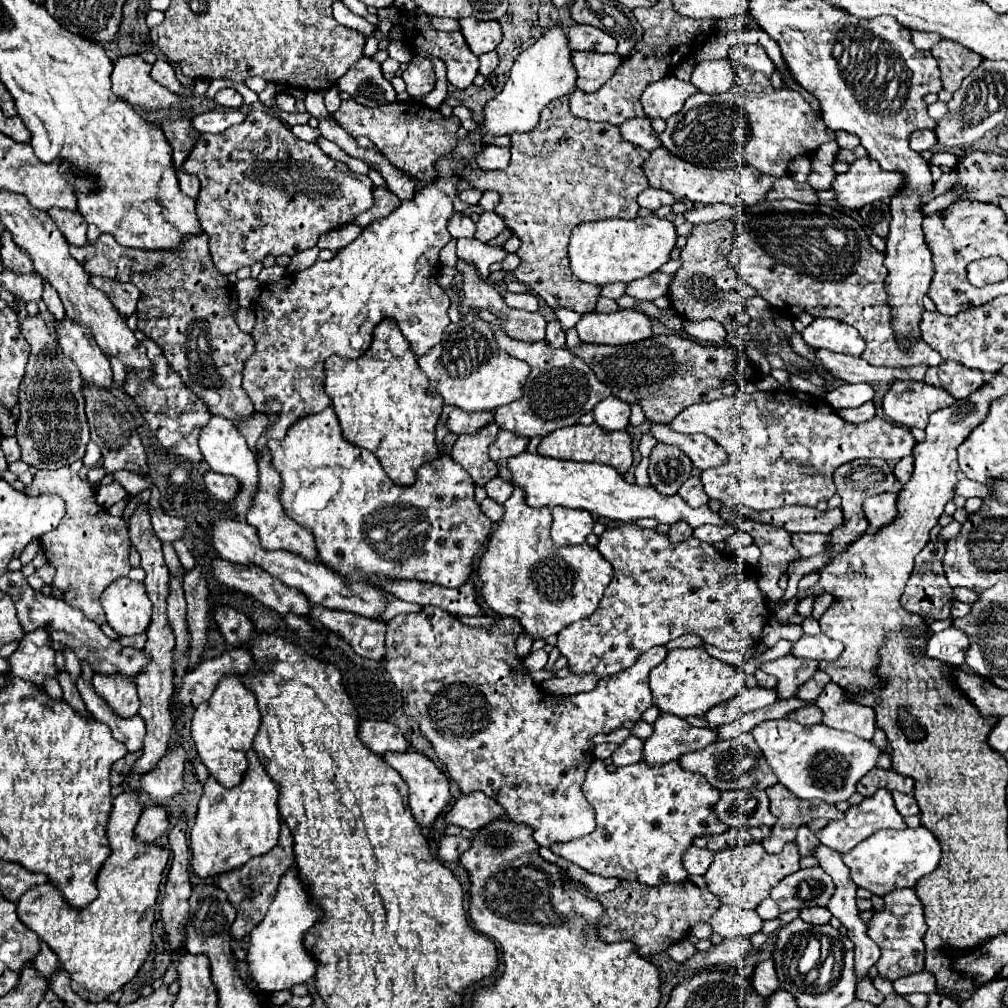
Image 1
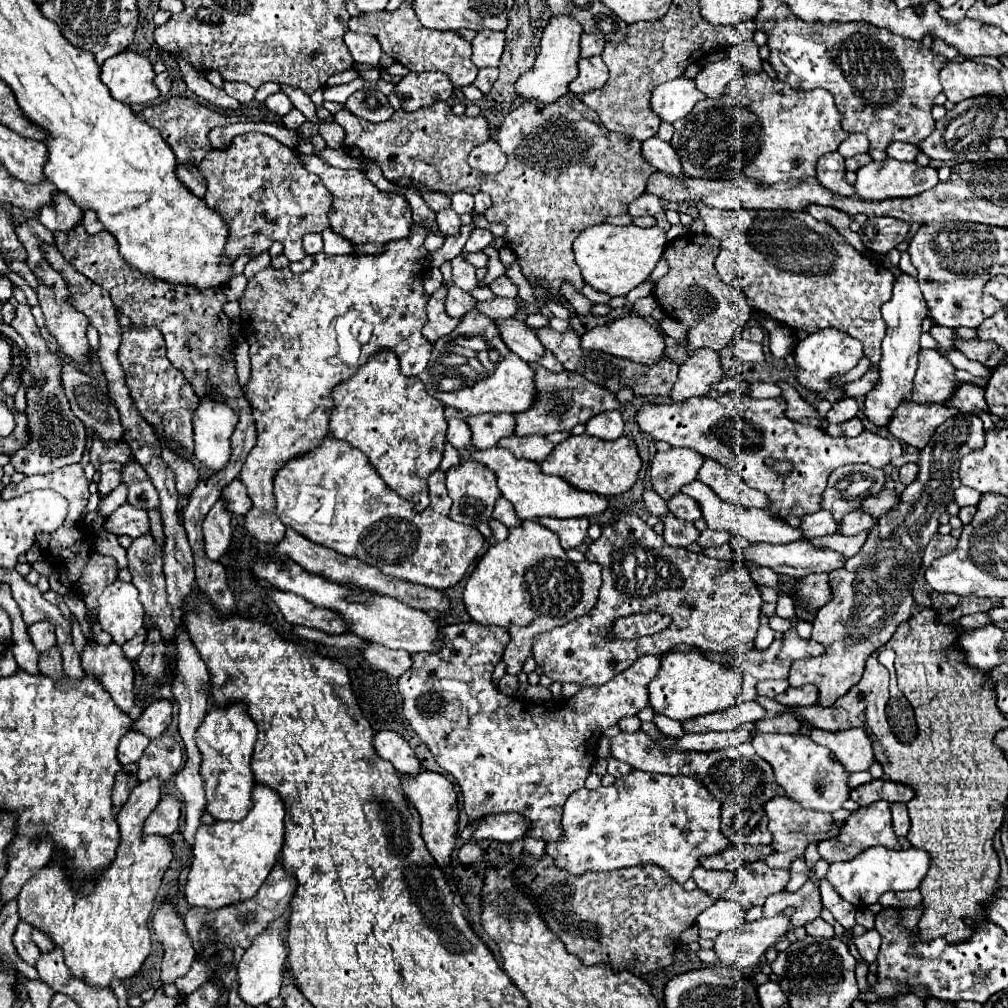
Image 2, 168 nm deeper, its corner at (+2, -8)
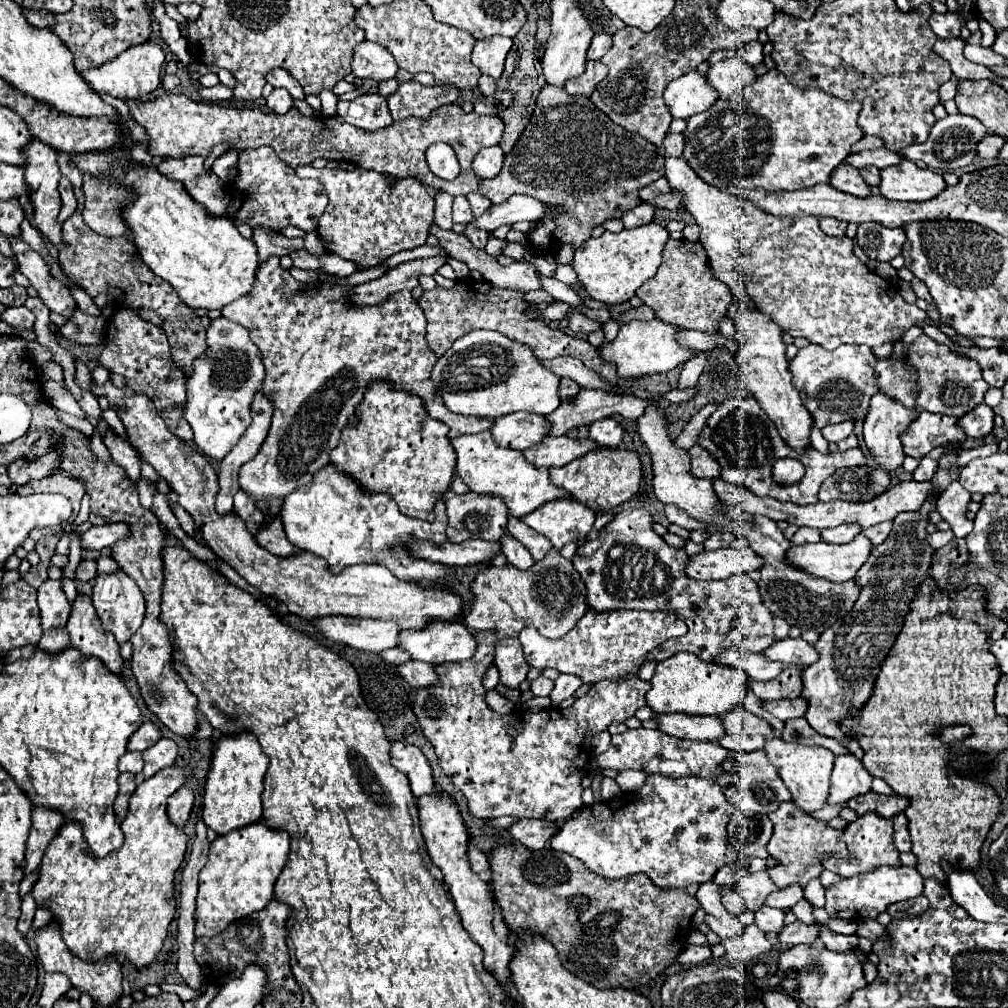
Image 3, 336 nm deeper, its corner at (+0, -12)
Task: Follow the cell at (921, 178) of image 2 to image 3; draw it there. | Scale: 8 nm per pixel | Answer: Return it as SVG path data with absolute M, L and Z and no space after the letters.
M903 161L889 169L881 169L879 191L893 201L927 201L945 189L941 173L919 169L913 161Z

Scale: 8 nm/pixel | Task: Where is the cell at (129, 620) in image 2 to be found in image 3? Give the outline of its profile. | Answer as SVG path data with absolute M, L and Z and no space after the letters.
M123 571L111 573L111 575L97 575L97 583L93 587L93 607L97 609L97 615L101 619L101 625L113 633L117 643L125 643L131 639L131 635L141 627L145 619L145 599L141 597L139 587L131 577L127 577Z

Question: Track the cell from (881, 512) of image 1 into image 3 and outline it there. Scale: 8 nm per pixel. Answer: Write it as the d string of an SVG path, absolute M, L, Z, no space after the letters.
M849 523L849 525L839 525L839 527L833 527L833 529L823 529L823 531L821 531L821 537L823 537L823 541L843 545L843 543L853 541L853 539L855 539L855 535L857 535L859 531L861 531L861 525Z

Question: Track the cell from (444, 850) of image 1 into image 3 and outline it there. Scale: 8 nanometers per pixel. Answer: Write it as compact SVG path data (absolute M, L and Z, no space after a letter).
M469 849L469 861L471 861L471 869L473 869L475 873L481 873L481 871L489 869L489 859L487 859L487 855L485 855L483 851L479 851L479 849Z

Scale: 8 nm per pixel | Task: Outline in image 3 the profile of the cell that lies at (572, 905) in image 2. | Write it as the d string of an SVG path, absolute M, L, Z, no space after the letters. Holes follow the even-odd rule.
M509 845L509 847L497 847L491 857L489 857L490 869L492 872L492 884L495 885L493 893L495 893L495 899L501 907L501 913L503 913L503 919L507 923L509 929L513 931L525 931L525 929L531 929L531 931L537 931L541 933L545 939L549 939L557 951L559 951L559 957L565 965L567 971L571 971L573 975L577 975L579 979L587 981L587 983L593 983L597 989L609 989L609 987L627 987L627 989L635 989L637 985L645 985L649 983L651 979L655 979L659 973L663 973L663 969L667 969L671 963L675 963L677 955L685 949L687 945L687 933L691 931L691 919L695 915L695 911L699 909L699 901L689 895L685 889L659 889L653 881L649 881L649 877L645 873L637 873L637 875L629 875L625 879L605 879L605 877L599 877L595 873L591 873L589 869L585 869L585 865L581 865L581 861L573 855L565 855L561 851L553 851L553 849L537 849L537 851L531 851L531 849L525 849L525 847L519 847L519 845ZM521 905L529 905L525 911L523 911L523 917L521 917Z

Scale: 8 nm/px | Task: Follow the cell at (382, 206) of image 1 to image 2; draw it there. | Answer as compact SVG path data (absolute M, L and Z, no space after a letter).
M297 151L299 161L309 173L317 173L323 185L333 195L333 209L331 209L331 229L343 235L353 245L363 243L381 243L397 241L411 233L411 207L403 195L391 191L379 191L363 171L343 171L327 165L319 155L303 155Z

